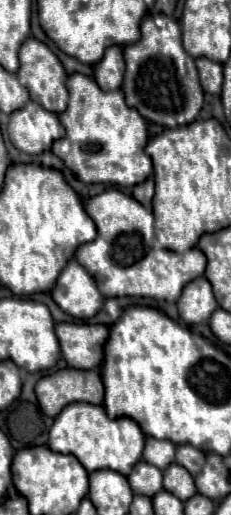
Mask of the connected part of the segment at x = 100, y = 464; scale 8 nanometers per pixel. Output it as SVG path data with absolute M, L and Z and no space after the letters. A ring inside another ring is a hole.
M72 402L66 406L50 428L50 450L62 454L74 454L88 472L94 470L116 470L124 476L130 474L132 466L142 458L144 434L132 418L108 418L104 406L94 406L88 402Z

